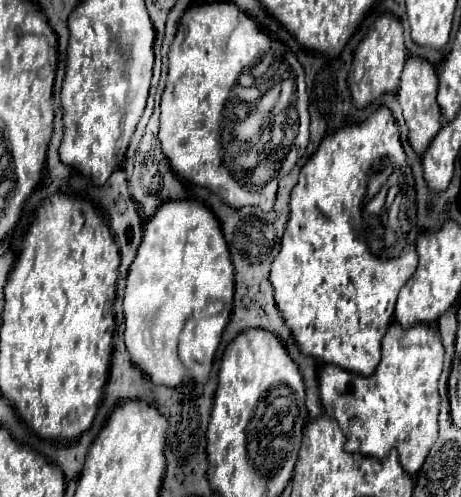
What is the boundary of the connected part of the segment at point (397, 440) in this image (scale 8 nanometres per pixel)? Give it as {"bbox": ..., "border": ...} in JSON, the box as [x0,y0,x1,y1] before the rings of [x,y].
{"bbox":[321,322,443,474],"border":[[[393,322],[383,338],[383,358],[371,376],[359,376],[335,364],[321,368],[321,402],[333,416],[343,434],[347,452],[384,458],[395,448],[407,474],[419,472],[427,452],[437,440],[439,390],[437,382],[443,368],[441,334],[431,324],[413,324],[403,328]]]}

